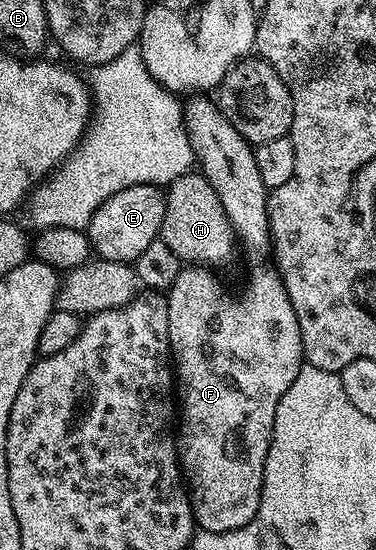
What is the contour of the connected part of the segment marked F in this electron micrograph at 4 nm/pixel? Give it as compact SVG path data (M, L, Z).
M185 265L167 291L169 349L179 380L177 454L193 505L196 526L211 533L227 533L257 516L267 453L273 444L275 409L303 366L301 334L295 309L276 266L257 267L242 295L229 295L204 266Z

